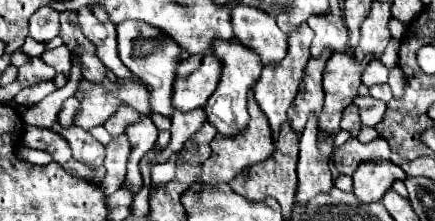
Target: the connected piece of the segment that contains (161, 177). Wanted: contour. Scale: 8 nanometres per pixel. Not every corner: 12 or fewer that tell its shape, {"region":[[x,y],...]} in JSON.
{"region":[[179,152],[173,154],[167,162],[161,162],[151,173],[151,189],[171,182],[171,176],[177,172]]}

